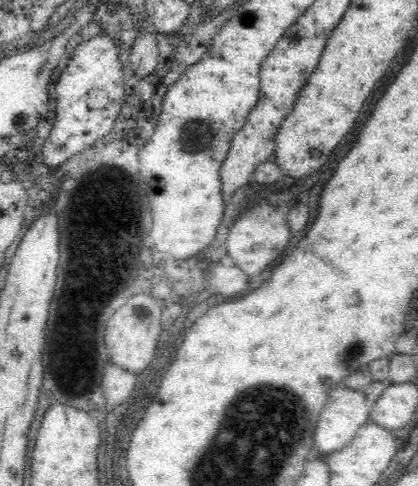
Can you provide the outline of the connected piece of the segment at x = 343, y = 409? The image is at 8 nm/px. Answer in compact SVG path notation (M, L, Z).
M341 384L329 392L327 399L314 434L314 444L322 450L314 454L321 456L342 450L357 435L357 430L370 422L370 408L361 390Z

